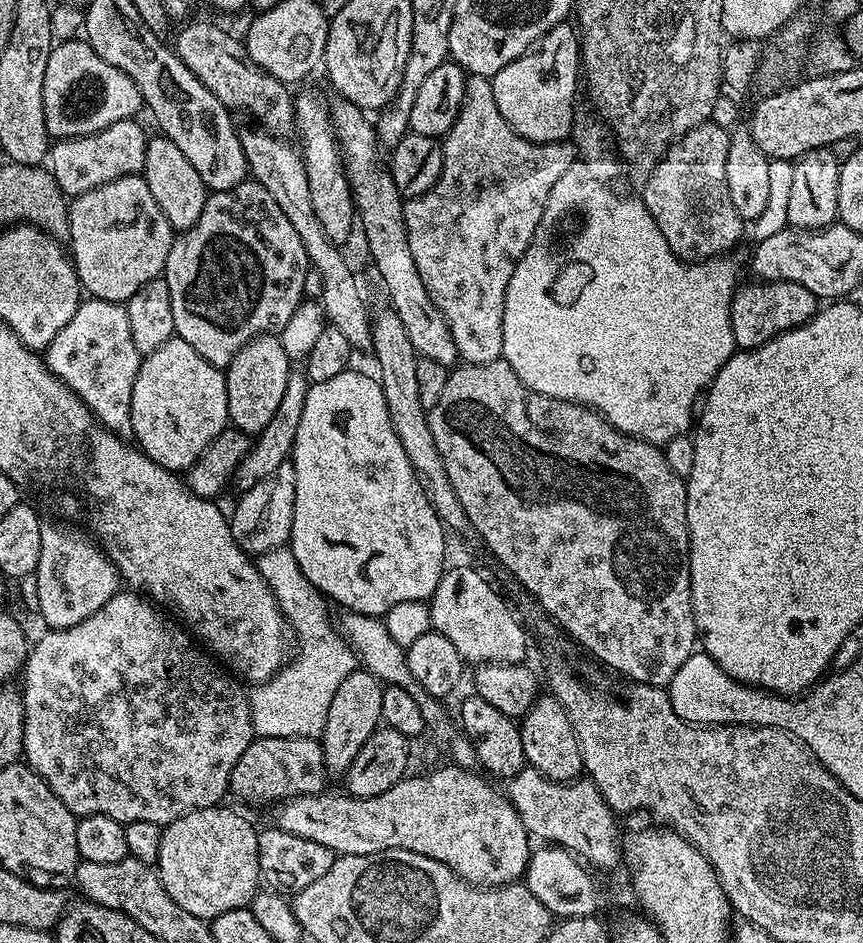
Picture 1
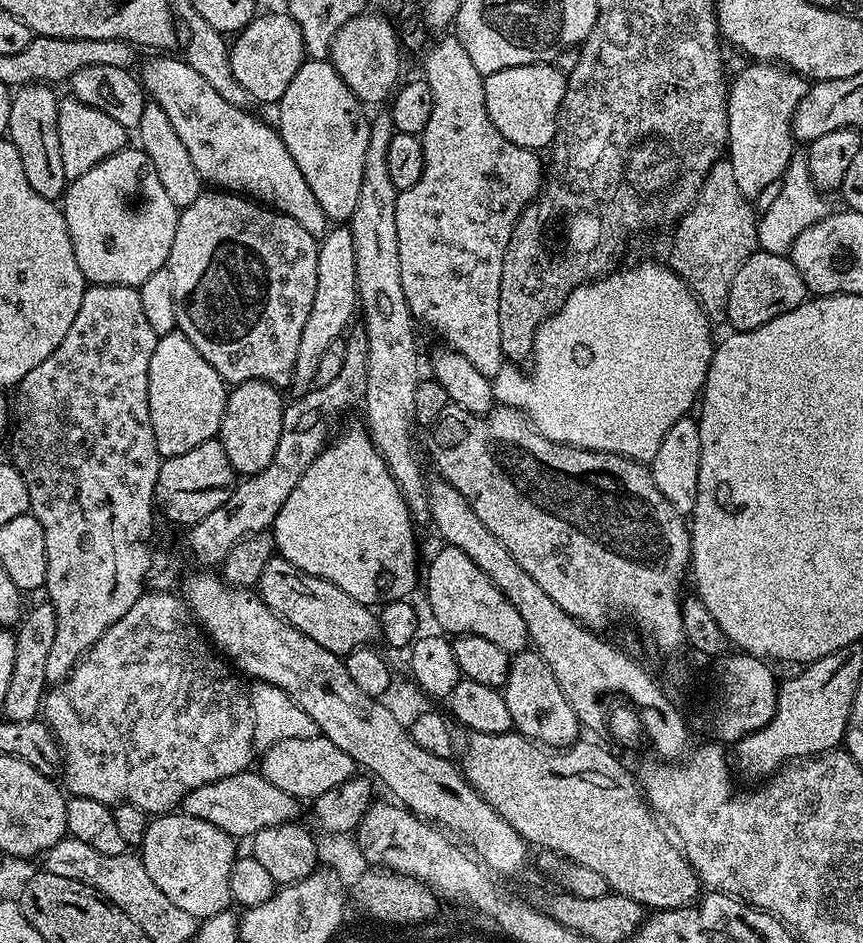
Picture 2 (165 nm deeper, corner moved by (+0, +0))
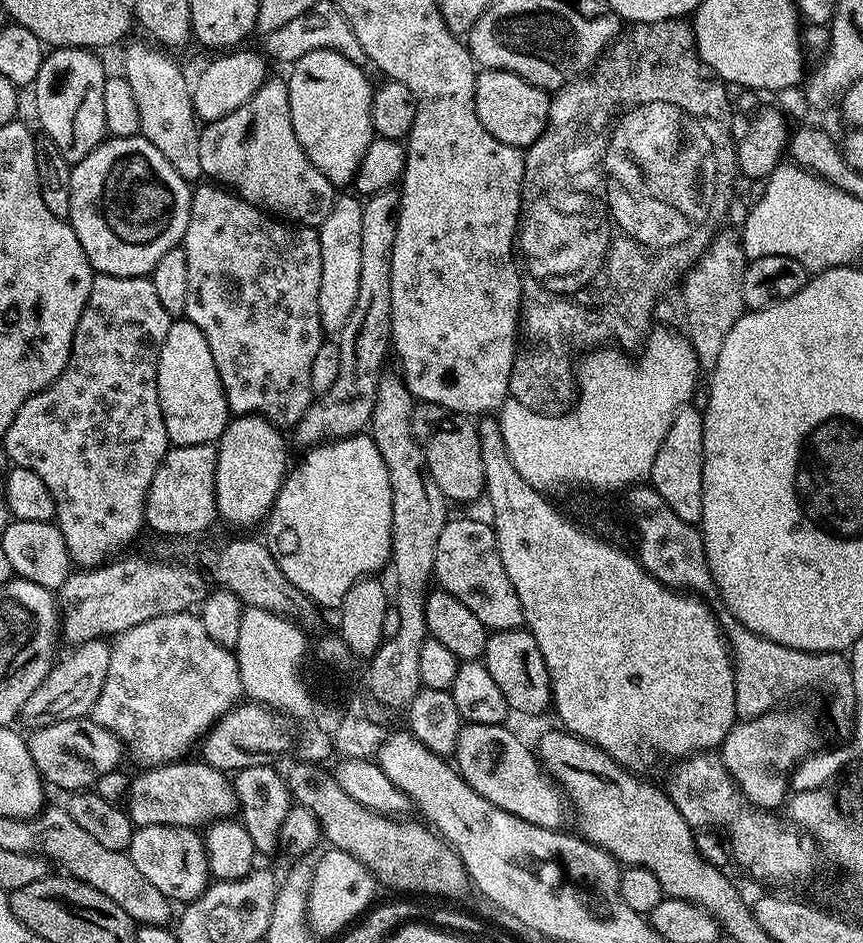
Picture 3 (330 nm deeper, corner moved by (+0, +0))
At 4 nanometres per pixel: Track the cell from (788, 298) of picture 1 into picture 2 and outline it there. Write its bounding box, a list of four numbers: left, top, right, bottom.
[726,252,810,331]

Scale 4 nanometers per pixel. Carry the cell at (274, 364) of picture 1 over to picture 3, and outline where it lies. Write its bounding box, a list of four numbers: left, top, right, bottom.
[216,415,290,528]

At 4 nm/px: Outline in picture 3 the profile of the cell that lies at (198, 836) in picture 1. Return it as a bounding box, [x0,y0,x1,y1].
[127,826,210,902]

